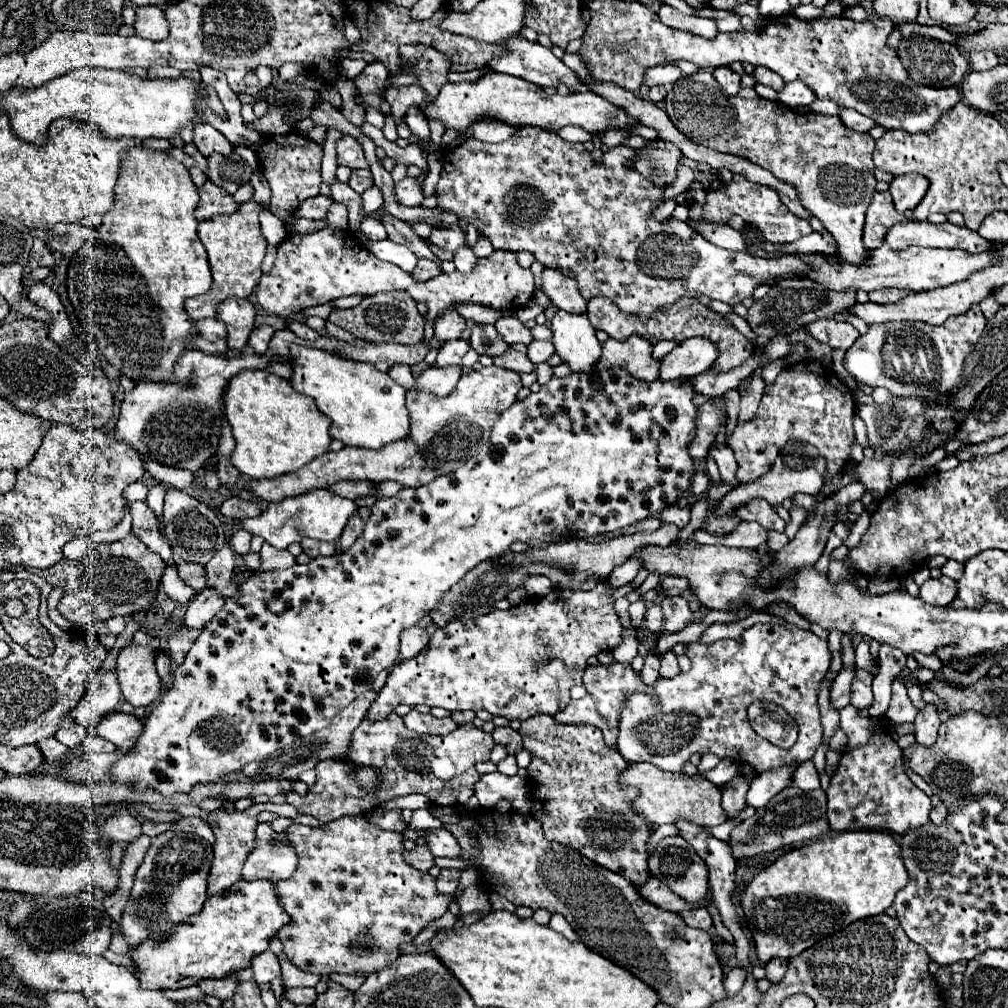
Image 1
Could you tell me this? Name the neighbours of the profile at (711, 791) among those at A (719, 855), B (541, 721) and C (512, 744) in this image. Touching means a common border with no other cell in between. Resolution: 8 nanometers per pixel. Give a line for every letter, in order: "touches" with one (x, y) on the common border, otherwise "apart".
A: touches (690, 822)
B: touches (634, 798)
C: apart

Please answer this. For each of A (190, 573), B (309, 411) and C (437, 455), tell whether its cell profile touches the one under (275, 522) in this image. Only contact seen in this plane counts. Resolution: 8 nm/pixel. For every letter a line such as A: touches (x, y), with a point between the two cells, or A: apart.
A: apart
B: apart
C: touches (297, 495)

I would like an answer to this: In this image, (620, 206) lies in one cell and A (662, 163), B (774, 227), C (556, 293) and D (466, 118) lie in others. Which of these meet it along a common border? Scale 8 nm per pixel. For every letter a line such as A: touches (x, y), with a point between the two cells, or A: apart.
A: touches (642, 174)
B: touches (690, 226)
C: touches (571, 278)
D: touches (537, 126)

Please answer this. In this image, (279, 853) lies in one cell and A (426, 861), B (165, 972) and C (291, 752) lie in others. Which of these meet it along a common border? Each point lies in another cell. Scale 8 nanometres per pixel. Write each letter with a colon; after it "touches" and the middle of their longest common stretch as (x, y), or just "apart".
A: apart
B: touches (258, 879)
C: apart

